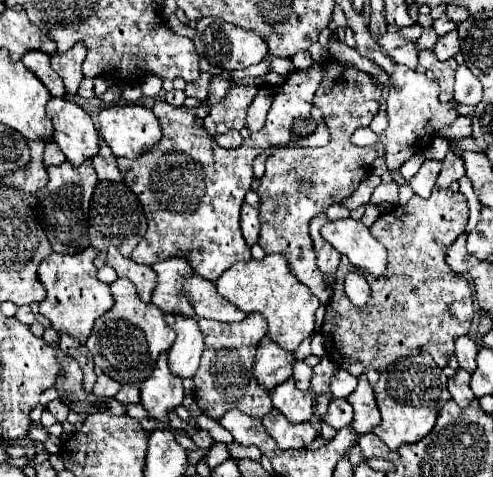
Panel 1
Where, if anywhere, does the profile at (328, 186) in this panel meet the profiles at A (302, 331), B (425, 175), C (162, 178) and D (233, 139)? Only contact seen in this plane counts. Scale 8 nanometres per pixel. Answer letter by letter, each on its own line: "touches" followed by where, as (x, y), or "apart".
A: touches (294, 276)
B: apart
C: touches (320, 83)
D: apart

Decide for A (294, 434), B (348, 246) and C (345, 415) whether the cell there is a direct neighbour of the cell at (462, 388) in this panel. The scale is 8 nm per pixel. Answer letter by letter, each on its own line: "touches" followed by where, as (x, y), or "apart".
A: apart
B: apart
C: apart

